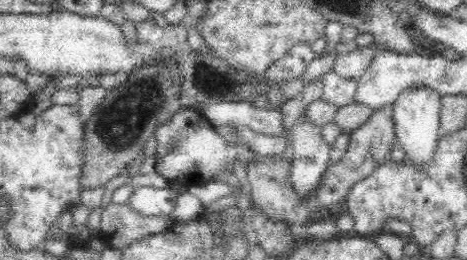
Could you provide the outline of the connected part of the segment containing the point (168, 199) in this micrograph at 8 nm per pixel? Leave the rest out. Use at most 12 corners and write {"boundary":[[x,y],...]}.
{"boundary":[[132,187],[125,206],[144,216],[169,216],[170,187]]}

